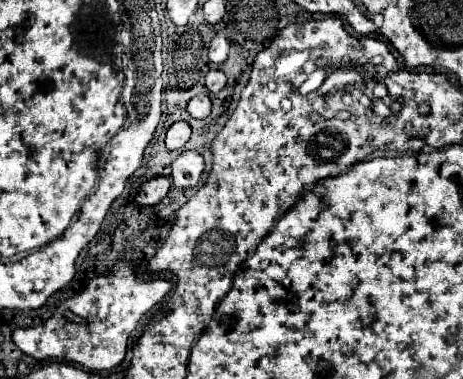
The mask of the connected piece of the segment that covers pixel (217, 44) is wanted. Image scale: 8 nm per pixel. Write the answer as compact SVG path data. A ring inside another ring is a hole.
M215 34L211 46L209 46L209 60L213 64L223 64L227 60L229 54L229 42L223 34Z

